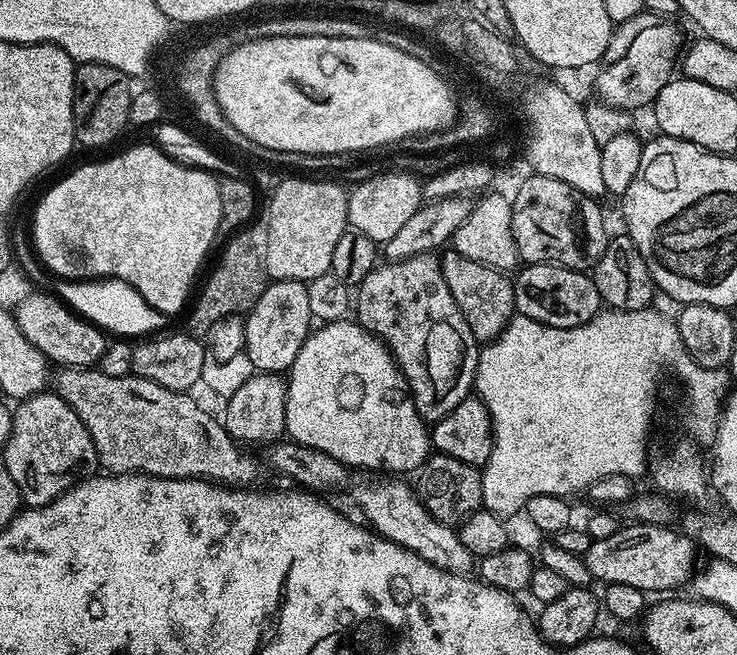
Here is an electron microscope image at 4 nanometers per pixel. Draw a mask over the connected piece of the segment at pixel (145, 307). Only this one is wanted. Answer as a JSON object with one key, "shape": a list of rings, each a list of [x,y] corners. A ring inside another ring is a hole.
{"shape":[[[89,278],[87,280],[57,281],[57,296],[77,315],[91,321],[103,331],[122,338],[132,336],[150,336],[161,331],[166,317],[164,313],[154,310],[152,306],[132,286],[124,280],[111,278]]]}

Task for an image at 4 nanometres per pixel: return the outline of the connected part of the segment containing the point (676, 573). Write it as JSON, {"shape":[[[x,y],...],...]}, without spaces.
{"shape":[[[628,522],[614,534],[610,534],[610,538],[593,540],[590,550],[586,550],[583,556],[593,581],[601,580],[601,585],[604,586],[609,584],[638,586],[638,590],[646,594],[652,592],[668,594],[671,593],[668,592],[671,588],[676,588],[679,584],[687,585],[697,567],[698,545],[691,535],[683,531],[675,532],[670,527],[663,523]]]}

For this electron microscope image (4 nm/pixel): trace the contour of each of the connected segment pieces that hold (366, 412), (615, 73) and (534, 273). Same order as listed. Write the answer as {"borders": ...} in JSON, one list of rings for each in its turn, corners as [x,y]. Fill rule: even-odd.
{"borders":[[[[355,319],[329,320],[309,332],[286,379],[288,397],[284,431],[296,443],[322,450],[322,454],[330,454],[330,458],[353,470],[381,468],[384,474],[415,473],[428,459],[430,428],[418,414],[396,359],[375,334],[366,331]]],[[[654,18],[646,28],[642,28],[628,44],[628,48],[618,56],[604,56],[600,73],[596,76],[596,88],[608,104],[616,108],[640,108],[643,104],[651,105],[656,96],[673,79],[678,61],[682,56],[686,39],[680,33],[677,21],[672,18],[661,18],[654,24]]],[[[529,264],[515,273],[514,283],[517,313],[546,326],[582,326],[594,319],[602,308],[598,286],[594,286],[591,275],[584,270],[563,268],[561,264]]]]}

